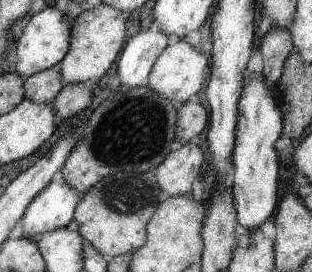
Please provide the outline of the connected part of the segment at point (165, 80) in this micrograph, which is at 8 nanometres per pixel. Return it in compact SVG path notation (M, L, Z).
M179 40L176 44L168 46L154 62L147 86L163 98L183 104L203 88L203 82L207 82L207 78L209 78L209 58L203 52L191 48L186 41Z

